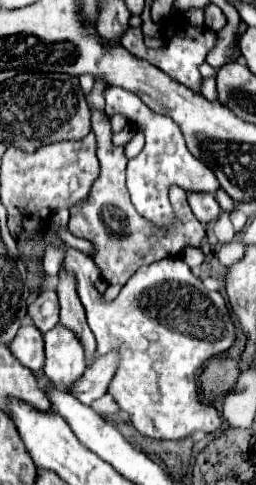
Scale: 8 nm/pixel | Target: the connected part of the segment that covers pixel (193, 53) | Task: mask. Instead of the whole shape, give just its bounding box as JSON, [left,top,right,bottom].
[120,19,216,93]

